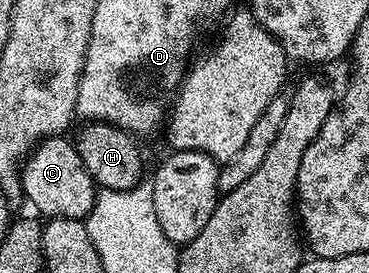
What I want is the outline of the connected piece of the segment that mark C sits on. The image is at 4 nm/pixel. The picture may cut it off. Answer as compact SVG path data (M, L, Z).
M50 135L47 139L41 139L24 160L20 169L20 190L23 198L28 198L41 211L41 216L48 219L87 220L98 188L86 165L82 165L75 142L64 135Z

